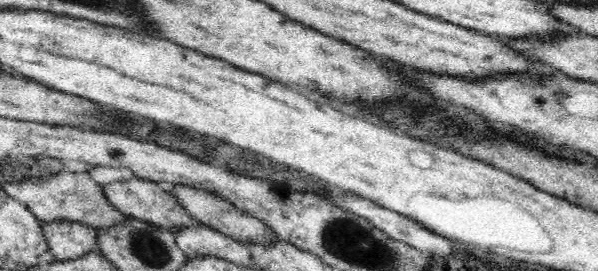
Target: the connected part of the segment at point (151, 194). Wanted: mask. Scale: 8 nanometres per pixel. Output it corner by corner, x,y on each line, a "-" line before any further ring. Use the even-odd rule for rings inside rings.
130,175
125,180
115,180
111,184
105,184
105,186
101,186
101,189
103,189
105,197
107,197
107,202
111,203
111,206
115,207
120,213
161,225
170,231
175,230
175,228
189,226
189,224
201,223
198,219
187,215
187,211
179,205
177,199
159,183

